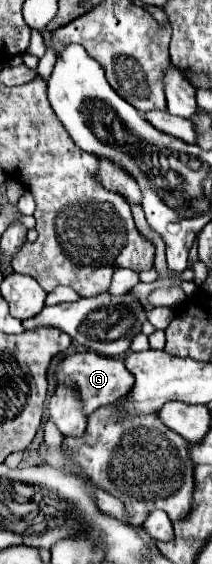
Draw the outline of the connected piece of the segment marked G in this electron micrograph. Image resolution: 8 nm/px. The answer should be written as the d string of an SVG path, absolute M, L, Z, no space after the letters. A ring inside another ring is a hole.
M84 351L84 353L74 353L68 355L60 365L56 373L56 383L58 385L74 385L80 397L84 399L84 413L90 415L102 405L118 405L122 399L126 399L132 391L134 385L134 375L124 367L120 359L114 357L104 357L94 351Z

